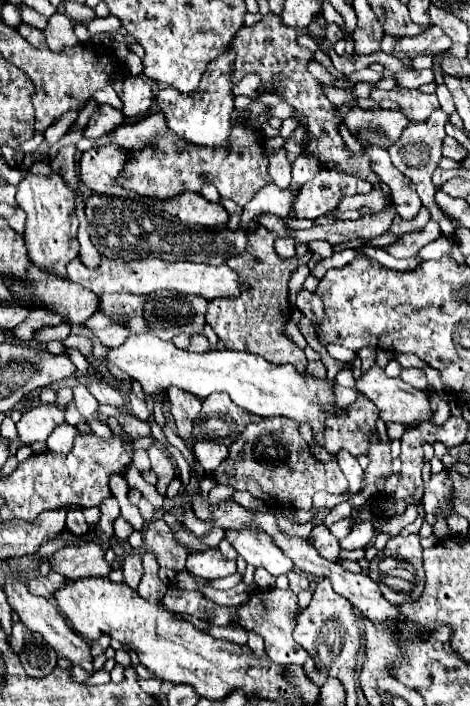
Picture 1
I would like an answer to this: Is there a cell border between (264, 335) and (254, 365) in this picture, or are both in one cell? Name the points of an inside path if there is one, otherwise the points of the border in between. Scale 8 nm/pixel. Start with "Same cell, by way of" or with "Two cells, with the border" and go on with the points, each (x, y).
Two cells, with the border (226, 349), (252, 352), (273, 364), (289, 363), (301, 372), (306, 371)

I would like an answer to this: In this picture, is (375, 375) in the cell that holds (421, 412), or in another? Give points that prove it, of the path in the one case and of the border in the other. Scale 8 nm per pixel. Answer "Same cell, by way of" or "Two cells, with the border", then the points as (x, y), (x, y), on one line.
Same cell, by way of (396, 396)

